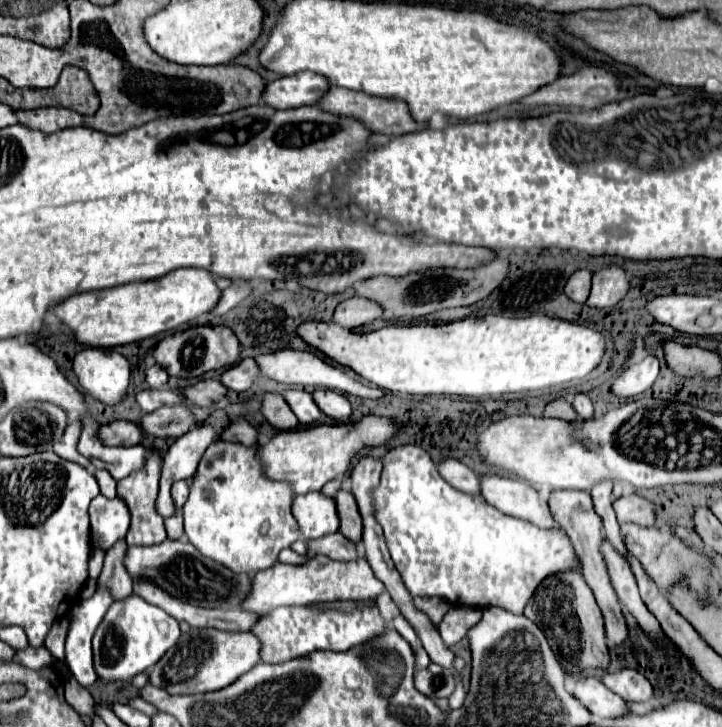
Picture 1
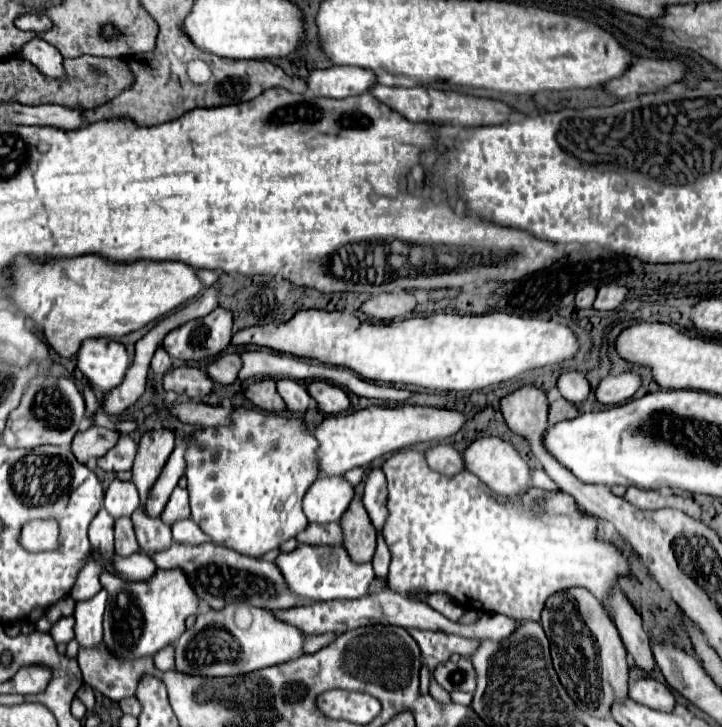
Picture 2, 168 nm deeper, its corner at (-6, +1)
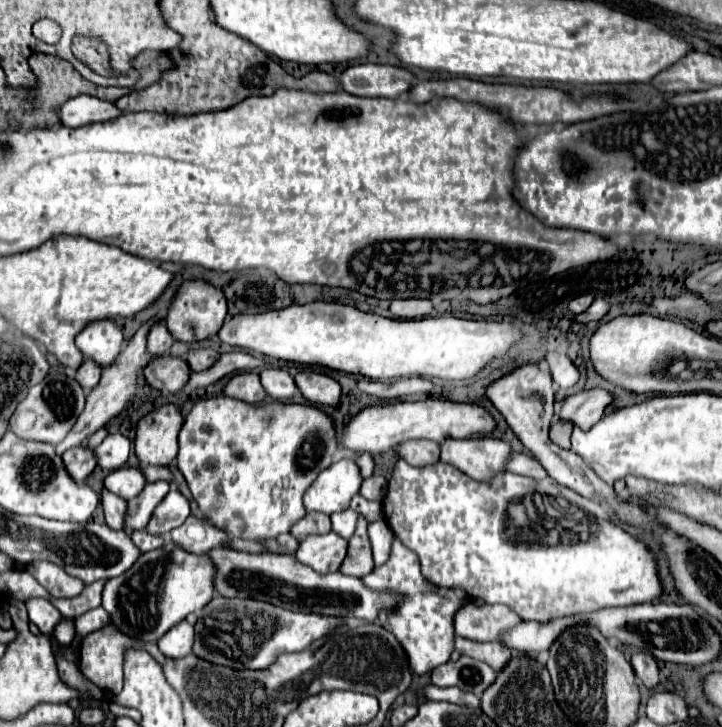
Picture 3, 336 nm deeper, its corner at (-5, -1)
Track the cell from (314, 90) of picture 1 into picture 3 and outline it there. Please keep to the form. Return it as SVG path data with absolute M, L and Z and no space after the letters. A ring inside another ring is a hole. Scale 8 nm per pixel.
M354 64L346 68L338 76L340 90L354 96L382 96L382 98L398 98L406 94L406 86L410 86L412 74L380 64Z

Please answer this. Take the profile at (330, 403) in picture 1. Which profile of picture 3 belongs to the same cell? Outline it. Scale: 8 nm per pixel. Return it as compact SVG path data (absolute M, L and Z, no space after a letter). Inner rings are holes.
M300 372L296 374L296 386L304 398L318 406L338 406L340 404L340 384L318 372Z

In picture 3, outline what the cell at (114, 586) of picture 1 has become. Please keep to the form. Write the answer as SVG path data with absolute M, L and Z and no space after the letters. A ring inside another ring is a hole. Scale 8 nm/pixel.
M108 490L102 492L102 508L104 508L104 516L106 516L106 524L112 530L124 530L124 518L126 518L126 502L122 502L122 498L110 494Z

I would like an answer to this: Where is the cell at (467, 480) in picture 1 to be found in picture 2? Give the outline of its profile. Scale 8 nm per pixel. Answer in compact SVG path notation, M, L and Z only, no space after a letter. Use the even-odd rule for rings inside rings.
M437 444L437 446L427 448L425 458L427 458L429 468L447 476L453 476L465 468L463 456L449 444Z

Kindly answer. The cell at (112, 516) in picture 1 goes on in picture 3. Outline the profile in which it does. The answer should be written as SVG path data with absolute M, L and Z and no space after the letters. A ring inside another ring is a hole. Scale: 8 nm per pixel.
M122 468L116 472L110 472L108 478L104 480L104 488L110 490L112 494L124 498L126 502L136 498L142 488L144 488L144 476L138 468Z

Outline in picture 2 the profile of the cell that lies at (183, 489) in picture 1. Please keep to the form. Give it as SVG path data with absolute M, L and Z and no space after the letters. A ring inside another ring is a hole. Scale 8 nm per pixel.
M177 486L173 490L163 514L161 514L161 520L165 524L175 524L175 522L179 522L183 518L189 518L189 494L187 494L185 488Z

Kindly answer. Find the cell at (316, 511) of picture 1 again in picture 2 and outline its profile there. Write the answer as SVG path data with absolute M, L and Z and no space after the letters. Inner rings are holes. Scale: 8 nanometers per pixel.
M319 476L303 498L303 512L309 522L339 522L353 500L355 488L343 476Z

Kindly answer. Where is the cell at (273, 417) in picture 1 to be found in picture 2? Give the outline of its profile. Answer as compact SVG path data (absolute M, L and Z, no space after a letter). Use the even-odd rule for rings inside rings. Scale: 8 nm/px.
M269 378L249 384L245 388L245 398L251 400L257 408L261 408L265 412L283 412L285 410L285 402L277 394L275 382Z

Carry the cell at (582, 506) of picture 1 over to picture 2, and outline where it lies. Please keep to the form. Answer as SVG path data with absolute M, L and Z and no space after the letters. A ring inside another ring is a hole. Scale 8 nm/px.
M619 588L613 590L607 604L615 610L615 624L617 624L617 630L621 634L621 640L623 640L627 652L633 656L635 664L641 670L651 672L655 668L655 660L653 660L649 636L641 626L639 614L635 612L631 602L627 600L627 596Z

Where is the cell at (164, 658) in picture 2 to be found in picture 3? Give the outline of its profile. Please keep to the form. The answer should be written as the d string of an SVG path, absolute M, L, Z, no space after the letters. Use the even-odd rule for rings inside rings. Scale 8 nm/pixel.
M184 620L158 640L158 648L166 658L178 660L190 654L190 642L194 642L194 628Z

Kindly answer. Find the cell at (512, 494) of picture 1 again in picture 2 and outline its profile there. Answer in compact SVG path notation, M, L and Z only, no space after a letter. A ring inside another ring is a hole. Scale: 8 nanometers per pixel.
M485 436L471 442L463 452L463 460L469 472L473 472L481 482L489 486L489 490L493 490L503 498L513 498L531 484L531 468L527 466L527 462L519 456L519 452L509 442L497 436Z

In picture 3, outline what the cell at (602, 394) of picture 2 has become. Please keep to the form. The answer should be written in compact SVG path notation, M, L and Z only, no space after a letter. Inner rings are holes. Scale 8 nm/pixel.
M592 388L592 390L572 394L564 400L560 418L570 418L574 422L574 426L590 428L602 418L604 408L612 400L614 400L614 396L604 388Z

